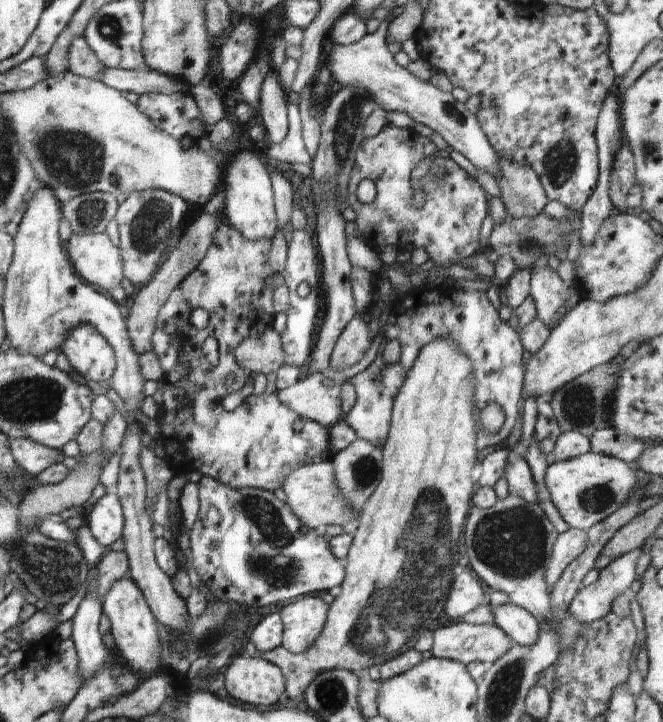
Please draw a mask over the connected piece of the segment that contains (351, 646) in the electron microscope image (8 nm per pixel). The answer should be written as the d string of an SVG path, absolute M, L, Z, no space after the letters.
M436 338L430 344L425 344L418 353L416 360L413 362L412 368L407 372L406 380L402 383L400 390L397 392L394 400L394 406L391 412L391 422L386 438L386 442L382 447L382 472L380 482L376 490L372 492L372 496L366 500L364 508L358 514L359 526L353 537L352 544L348 550L346 558L346 566L344 570L344 580L340 584L341 592L329 600L330 608L326 614L326 624L324 630L320 632L314 640L314 644L308 650L294 654L288 652L285 648L278 647L270 652L265 652L259 657L275 664L282 674L284 674L284 692L291 700L296 700L299 696L304 695L308 685L320 674L327 670L342 669L349 670L353 673L360 674L362 671L370 668L370 666L381 665L386 660L392 660L393 656L400 656L404 651L414 649L417 640L420 640L422 633L441 628L444 625L443 619L440 618L448 594L453 588L453 580L455 572L460 564L460 540L462 540L462 532L468 520L468 512L472 505L472 496L474 496L474 484L470 477L472 468L477 463L476 460L476 425L472 420L474 414L474 380L472 380L472 362L468 360L468 356L464 352L460 352L460 348L454 346L454 340L448 338Z

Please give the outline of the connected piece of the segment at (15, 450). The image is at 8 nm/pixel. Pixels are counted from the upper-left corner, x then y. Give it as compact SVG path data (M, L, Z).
M9 438L8 444L17 465L30 476L38 476L49 466L60 463L61 450L54 450L28 438Z

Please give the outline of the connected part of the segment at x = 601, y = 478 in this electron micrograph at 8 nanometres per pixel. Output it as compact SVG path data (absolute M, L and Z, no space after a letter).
M588 451L564 462L550 460L545 479L552 502L566 524L588 531L594 524L616 512L630 498L642 477L634 465L616 457Z

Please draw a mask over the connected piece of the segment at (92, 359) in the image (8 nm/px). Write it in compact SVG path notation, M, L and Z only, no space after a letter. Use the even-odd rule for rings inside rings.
M90 324L73 328L60 351L69 360L74 372L86 381L106 382L114 374L114 351L104 336Z

